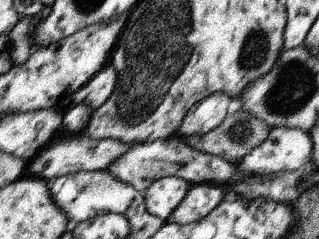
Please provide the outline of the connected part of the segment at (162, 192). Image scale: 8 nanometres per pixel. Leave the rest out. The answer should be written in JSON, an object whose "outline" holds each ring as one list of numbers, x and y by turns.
{"outline":[[167,176,157,179,144,193,148,212,165,221,180,201,183,201,190,186,191,183,180,177]]}

